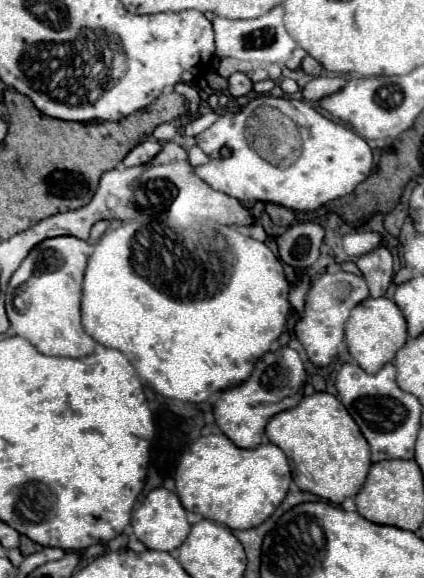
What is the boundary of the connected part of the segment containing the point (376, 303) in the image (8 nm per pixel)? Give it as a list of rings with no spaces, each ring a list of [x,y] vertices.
[[[379,297],[379,299],[365,299],[361,301],[353,311],[351,317],[345,325],[345,343],[347,349],[351,353],[351,357],[357,361],[357,365],[365,371],[365,373],[377,373],[383,365],[391,363],[395,353],[403,347],[407,339],[407,323],[403,313],[399,311],[399,307],[387,299],[387,297]]]

